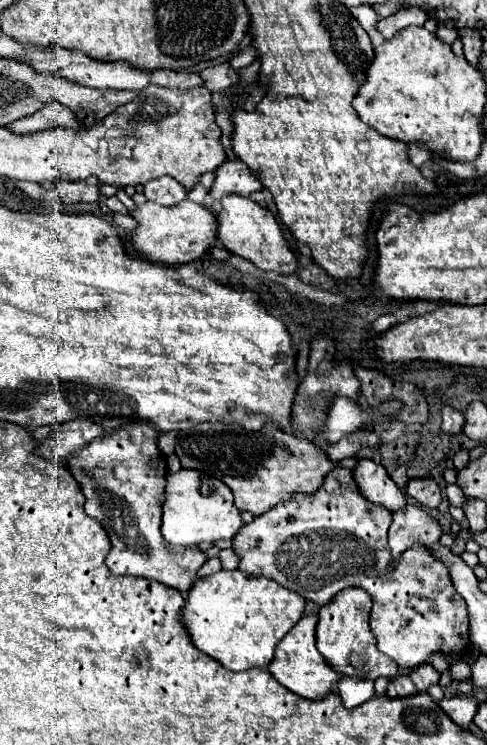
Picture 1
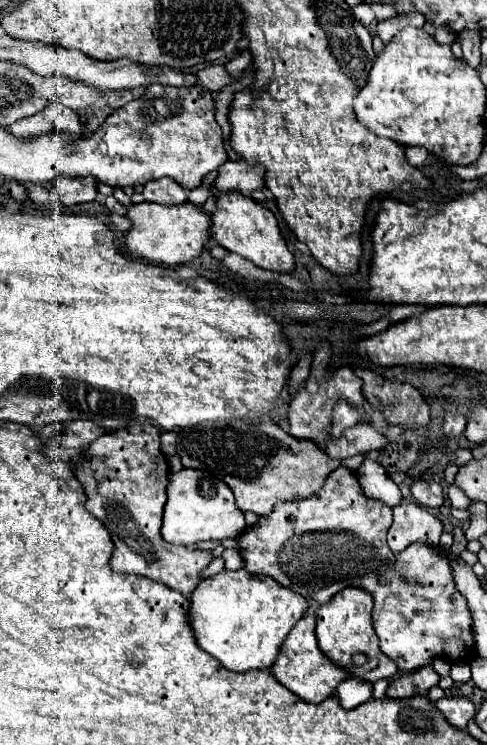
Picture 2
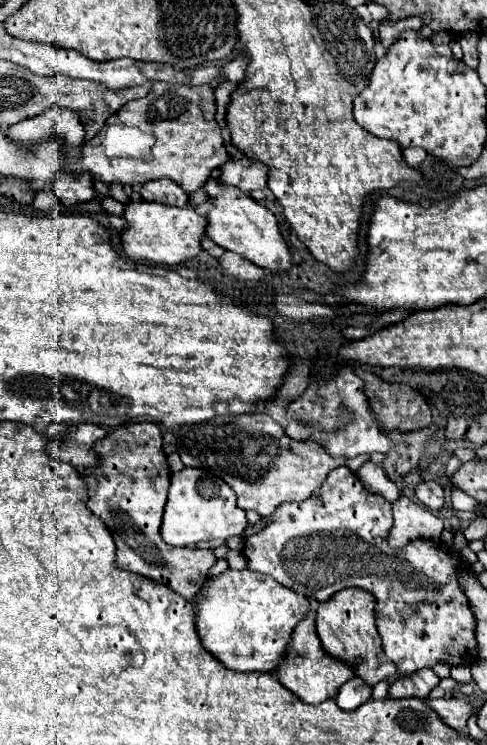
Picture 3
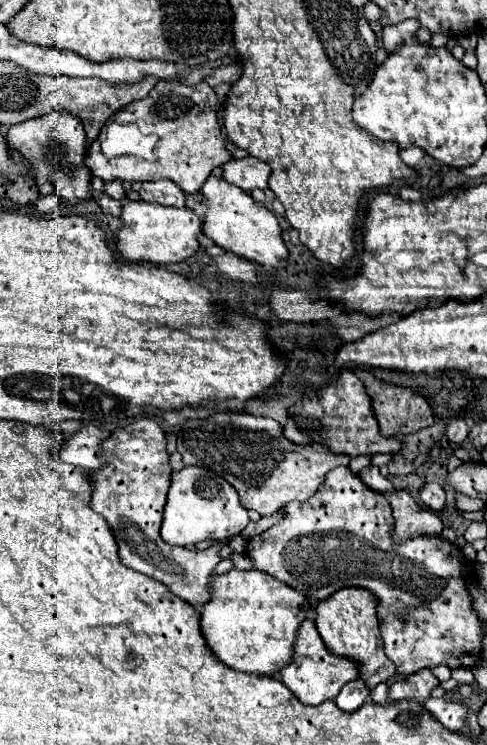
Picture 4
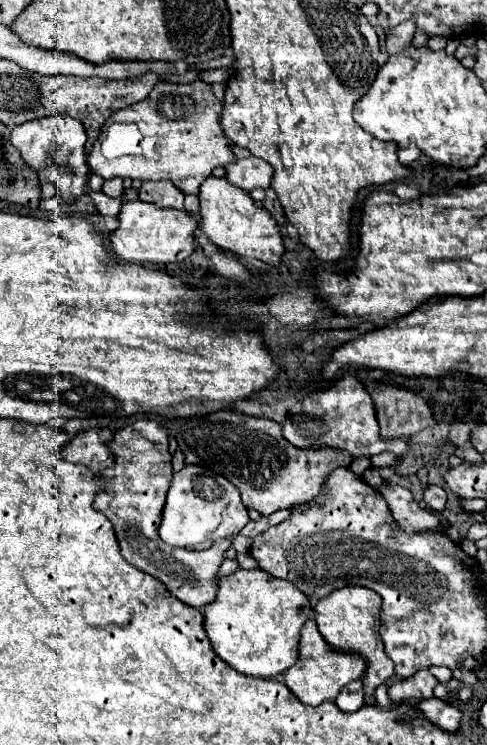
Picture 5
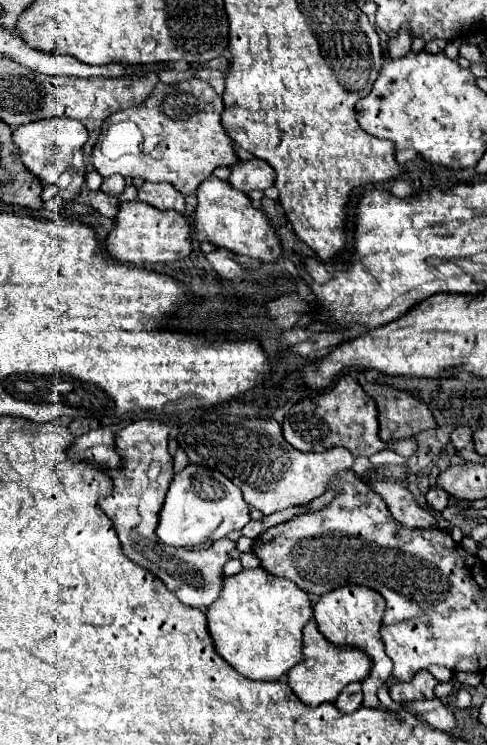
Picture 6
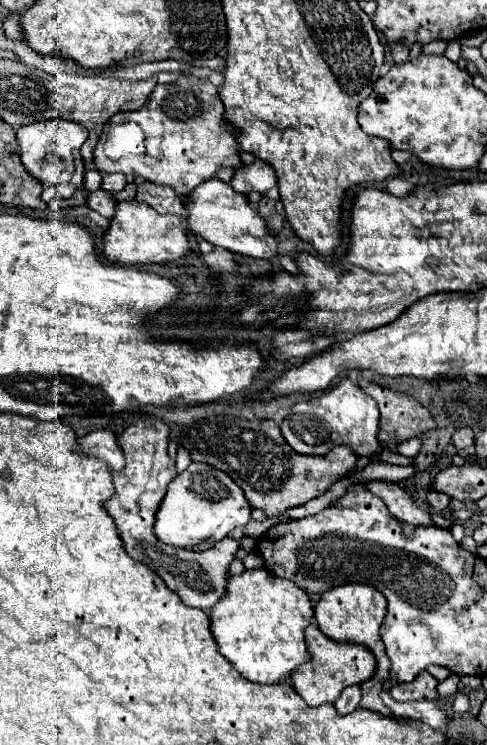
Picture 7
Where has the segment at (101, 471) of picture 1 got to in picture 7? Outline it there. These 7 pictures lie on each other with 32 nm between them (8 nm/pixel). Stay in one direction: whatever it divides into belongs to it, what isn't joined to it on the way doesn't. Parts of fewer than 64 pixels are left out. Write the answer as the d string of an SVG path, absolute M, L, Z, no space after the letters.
M136 420L120 436L120 446L124 450L126 468L114 474L116 494L104 504L108 514L114 518L124 546L132 558L138 558L148 568L156 570L170 590L174 590L184 604L210 612L216 602L226 596L228 586L228 566L234 562L240 550L240 540L224 538L216 542L210 550L194 552L170 544L162 544L154 532L154 514L166 494L168 482L176 476L174 460L168 458L168 426L162 420Z

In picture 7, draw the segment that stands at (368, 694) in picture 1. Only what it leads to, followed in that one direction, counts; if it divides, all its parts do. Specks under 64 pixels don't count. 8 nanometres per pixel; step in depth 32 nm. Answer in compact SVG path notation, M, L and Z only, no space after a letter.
M348 686L344 688L342 696L336 700L334 708L340 716L346 716L348 712L354 712L358 708L358 702L360 702L360 686Z

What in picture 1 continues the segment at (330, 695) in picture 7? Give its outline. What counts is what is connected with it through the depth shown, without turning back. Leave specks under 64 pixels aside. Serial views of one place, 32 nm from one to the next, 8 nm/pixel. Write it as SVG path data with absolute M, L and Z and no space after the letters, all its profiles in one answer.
M314 614L302 616L296 622L296 626L290 630L290 634L284 636L284 642L280 642L280 646L276 650L276 658L274 658L272 666L268 666L268 670L290 692L298 694L300 698L308 698L308 700L316 702L316 700L322 700L324 696L328 696L336 688L342 674L336 672L328 664L328 660L318 652L314 630L316 630L316 616Z

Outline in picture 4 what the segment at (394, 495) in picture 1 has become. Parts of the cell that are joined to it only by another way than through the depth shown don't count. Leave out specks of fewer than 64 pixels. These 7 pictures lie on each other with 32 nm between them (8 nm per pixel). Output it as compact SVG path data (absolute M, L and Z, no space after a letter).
M366 466L366 468L360 472L360 478L362 478L362 482L364 482L366 486L374 488L376 492L392 492L392 490L394 490L392 482L380 474L380 468L378 468L378 466Z

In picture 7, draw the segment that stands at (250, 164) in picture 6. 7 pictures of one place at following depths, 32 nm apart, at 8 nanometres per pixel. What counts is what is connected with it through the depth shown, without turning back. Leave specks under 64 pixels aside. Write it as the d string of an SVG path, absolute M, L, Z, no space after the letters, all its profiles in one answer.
M254 160L250 166L238 168L232 178L232 188L240 194L250 192L264 194L272 186L276 186L276 174L272 166L268 166L268 162L264 160Z

